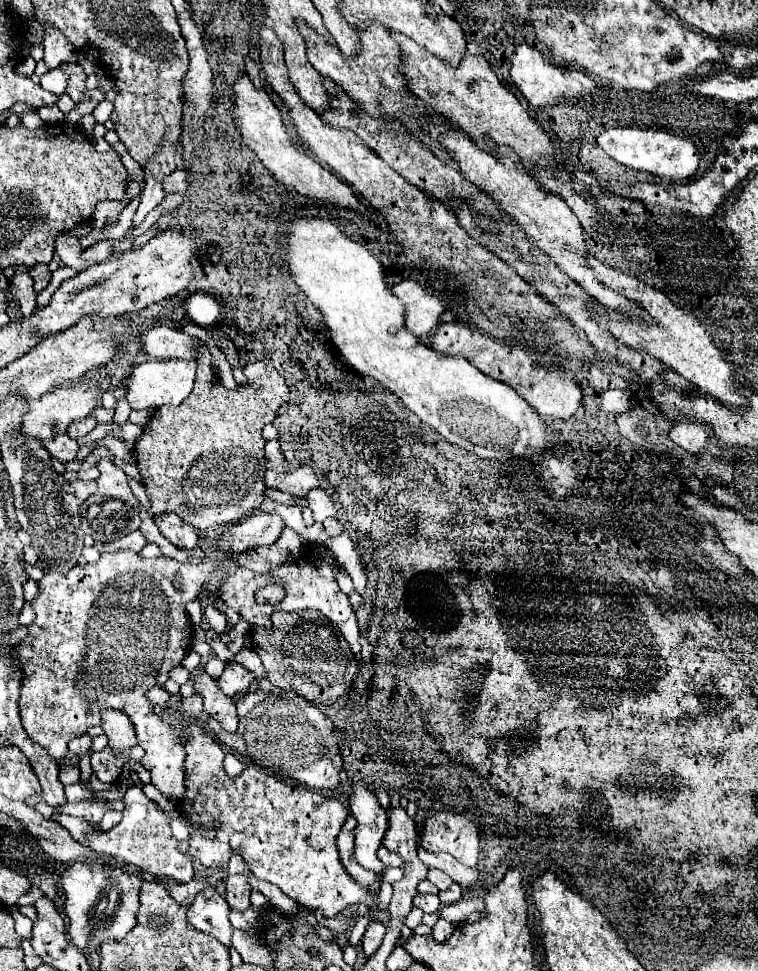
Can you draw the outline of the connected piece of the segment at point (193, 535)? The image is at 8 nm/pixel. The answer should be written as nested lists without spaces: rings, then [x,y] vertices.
[[[165,513],[161,517],[155,517],[155,523],[161,535],[175,547],[187,551],[193,551],[197,547],[197,531],[191,525],[185,525],[185,521],[181,521],[181,517],[177,517],[175,513]]]

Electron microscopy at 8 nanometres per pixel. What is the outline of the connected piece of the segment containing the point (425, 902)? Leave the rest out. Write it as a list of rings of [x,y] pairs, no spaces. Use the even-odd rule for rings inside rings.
[[[417,894],[413,899],[413,906],[425,911],[425,913],[439,913],[441,901],[437,895]]]

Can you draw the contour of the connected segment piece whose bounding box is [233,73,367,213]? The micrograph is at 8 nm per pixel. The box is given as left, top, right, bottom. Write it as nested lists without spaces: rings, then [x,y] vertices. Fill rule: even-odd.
[[[239,73],[235,85],[233,85],[233,123],[237,127],[237,131],[241,133],[241,143],[245,147],[249,147],[259,161],[273,173],[273,177],[287,185],[293,187],[297,193],[311,197],[311,199],[321,199],[321,201],[329,201],[341,207],[351,207],[355,211],[365,213],[367,209],[359,203],[357,195],[351,191],[349,185],[345,185],[343,181],[339,181],[331,171],[323,169],[309,153],[301,151],[301,147],[291,141],[289,133],[285,131],[283,119],[279,109],[273,105],[273,101],[269,99],[269,95],[263,89],[257,89],[247,73]]]

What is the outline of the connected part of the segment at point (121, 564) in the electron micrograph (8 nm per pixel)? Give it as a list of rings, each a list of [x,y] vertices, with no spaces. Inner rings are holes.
[[[121,551],[121,553],[105,553],[101,555],[101,559],[97,563],[91,563],[91,565],[77,565],[73,567],[69,573],[57,573],[57,571],[49,571],[47,575],[43,575],[43,579],[39,581],[39,593],[37,597],[31,601],[31,607],[35,611],[35,621],[27,627],[29,629],[29,635],[9,651],[9,657],[13,657],[19,665],[19,669],[23,671],[23,679],[21,679],[21,697],[19,697],[19,713],[21,713],[21,721],[23,721],[23,727],[27,731],[27,735],[43,745],[47,749],[47,753],[53,757],[53,759],[63,759],[67,755],[67,743],[73,739],[73,737],[79,737],[83,735],[89,727],[93,725],[101,725],[101,717],[97,717],[97,709],[117,709],[117,711],[123,711],[125,715],[129,715],[129,719],[133,721],[135,729],[137,729],[137,739],[139,739],[139,745],[145,749],[145,757],[141,759],[141,765],[151,773],[151,783],[165,795],[169,797],[171,801],[179,801],[185,793],[185,769],[183,769],[183,763],[185,763],[185,747],[181,745],[179,741],[179,733],[167,725],[163,719],[159,719],[155,713],[153,713],[153,703],[145,697],[147,689],[151,689],[155,685],[155,675],[157,673],[163,673],[163,671],[171,671],[175,669],[181,659],[187,655],[191,650],[193,640],[189,640],[193,637],[193,623],[189,621],[189,615],[185,611],[187,603],[195,601],[201,587],[203,587],[206,580],[210,580],[212,572],[224,572],[226,565],[230,564],[227,560],[223,562],[217,561],[202,562],[199,564],[187,564],[177,563],[173,559],[166,558],[164,556],[160,558],[139,559],[139,555],[134,551]],[[175,577],[181,577],[181,587],[177,589],[174,587],[173,582]]]

